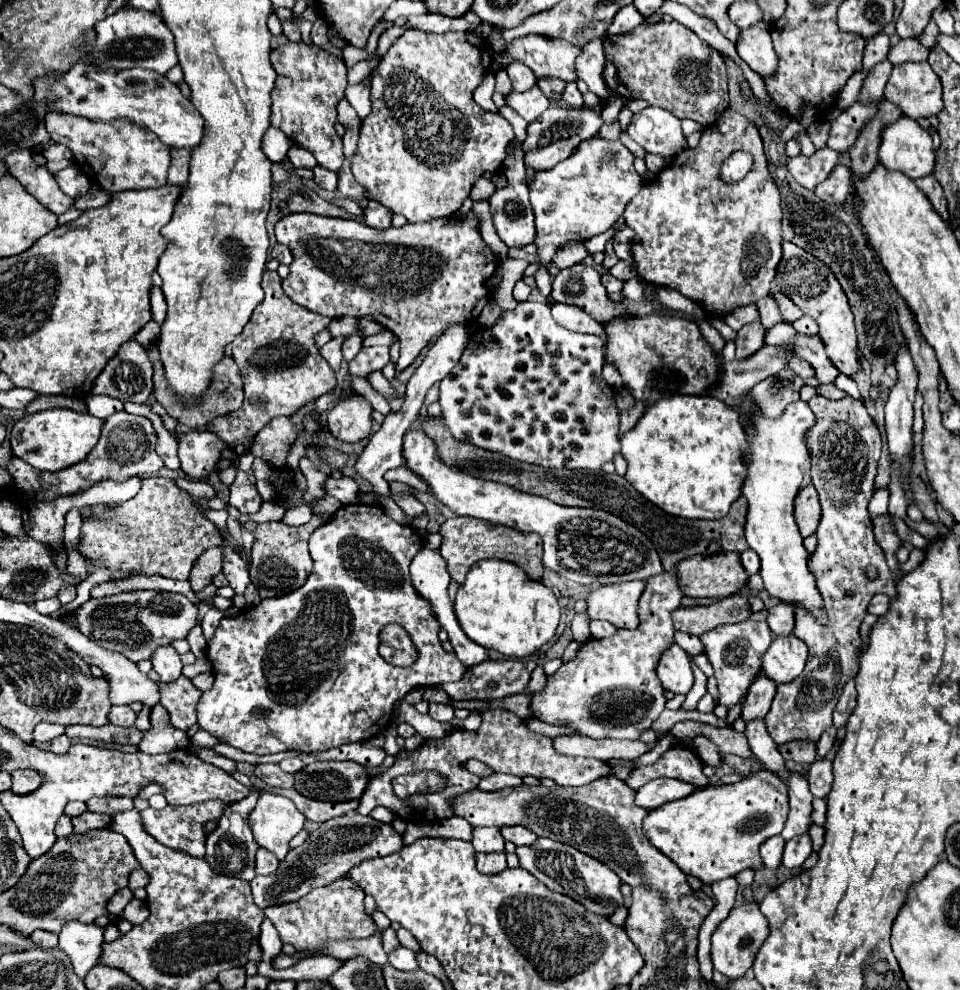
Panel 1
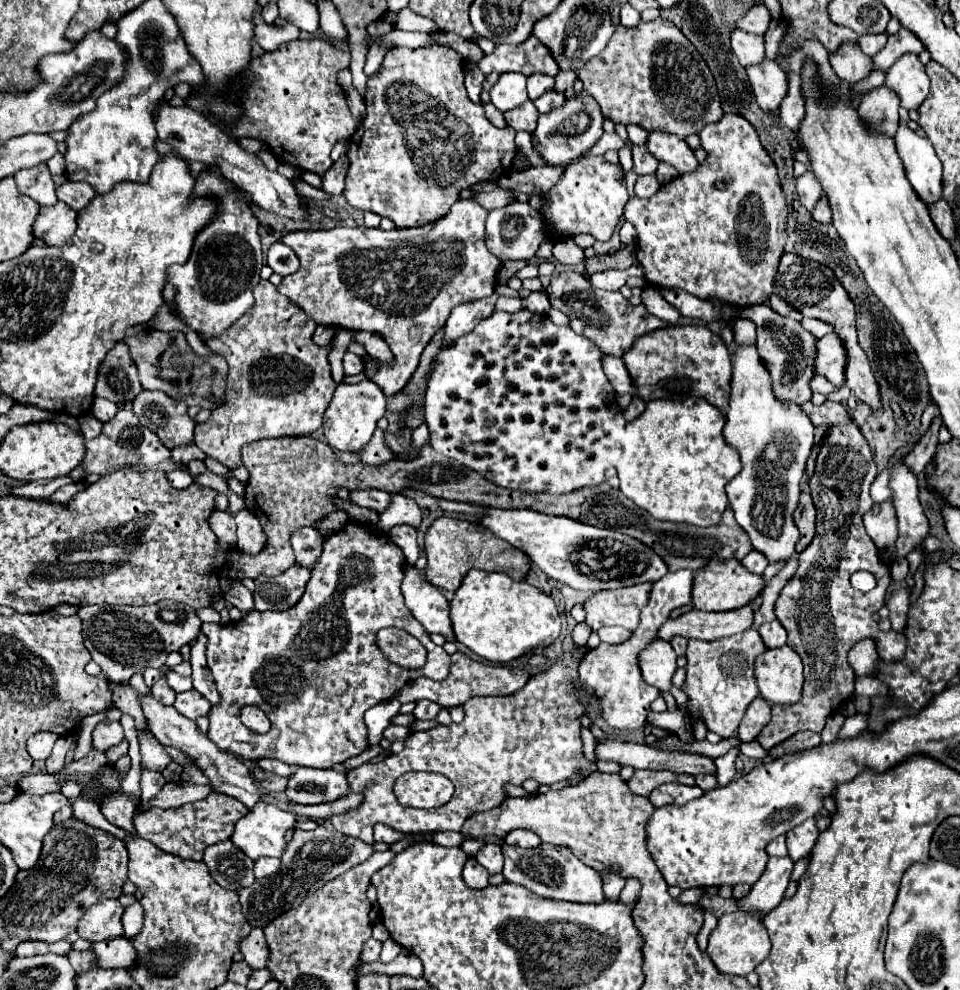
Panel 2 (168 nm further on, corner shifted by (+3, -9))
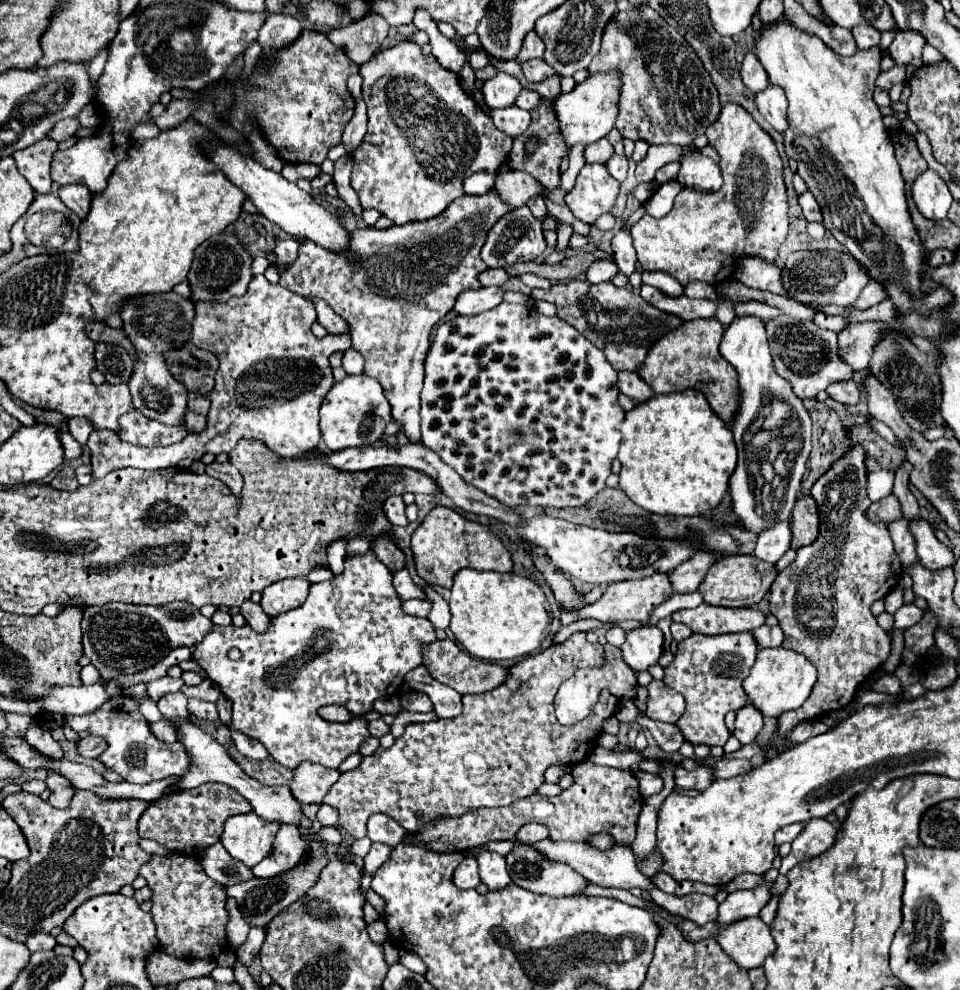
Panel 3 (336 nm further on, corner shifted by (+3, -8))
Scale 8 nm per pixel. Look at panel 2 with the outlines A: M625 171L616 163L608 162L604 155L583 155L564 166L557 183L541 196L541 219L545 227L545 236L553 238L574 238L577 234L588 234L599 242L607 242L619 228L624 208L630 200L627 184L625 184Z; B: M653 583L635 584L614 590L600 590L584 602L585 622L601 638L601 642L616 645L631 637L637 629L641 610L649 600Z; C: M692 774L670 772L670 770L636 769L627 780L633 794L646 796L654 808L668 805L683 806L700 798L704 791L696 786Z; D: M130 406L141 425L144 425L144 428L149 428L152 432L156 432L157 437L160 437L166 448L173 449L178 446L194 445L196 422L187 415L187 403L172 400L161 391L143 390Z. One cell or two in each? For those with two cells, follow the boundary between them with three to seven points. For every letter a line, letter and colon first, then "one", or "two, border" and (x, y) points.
A: one
B: two, border (596, 631), (604, 626), (619, 626), (631, 631)
C: two, border (695, 785), (685, 785), (669, 781), (655, 787), (648, 794), (648, 797)
D: one

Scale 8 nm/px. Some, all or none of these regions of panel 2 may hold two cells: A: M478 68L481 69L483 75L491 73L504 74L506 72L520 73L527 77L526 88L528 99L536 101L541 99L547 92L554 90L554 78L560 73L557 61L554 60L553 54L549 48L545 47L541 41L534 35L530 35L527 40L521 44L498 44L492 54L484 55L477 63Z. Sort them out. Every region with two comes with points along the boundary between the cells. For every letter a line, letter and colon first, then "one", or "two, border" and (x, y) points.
A: two, border (527, 77), (531, 73), (539, 72), (549, 75), (553, 79)

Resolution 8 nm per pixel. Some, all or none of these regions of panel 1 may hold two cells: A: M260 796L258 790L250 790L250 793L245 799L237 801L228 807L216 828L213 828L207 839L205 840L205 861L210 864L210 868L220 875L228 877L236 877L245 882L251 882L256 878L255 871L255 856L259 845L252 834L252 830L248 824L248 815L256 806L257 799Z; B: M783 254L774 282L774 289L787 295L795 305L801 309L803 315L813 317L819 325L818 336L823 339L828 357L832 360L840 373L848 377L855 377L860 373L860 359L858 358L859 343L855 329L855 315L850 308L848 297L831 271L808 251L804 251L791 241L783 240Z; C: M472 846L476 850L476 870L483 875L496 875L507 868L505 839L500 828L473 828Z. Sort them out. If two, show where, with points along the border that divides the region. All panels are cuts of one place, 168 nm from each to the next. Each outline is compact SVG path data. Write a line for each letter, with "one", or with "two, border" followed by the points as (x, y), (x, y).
A: one
B: one
C: two, border (476, 852), (490, 852), (504, 853)

